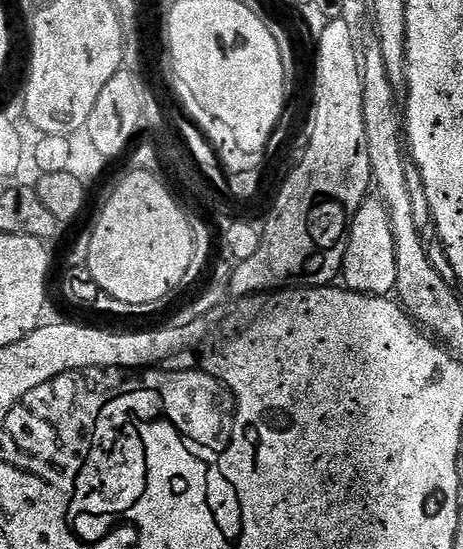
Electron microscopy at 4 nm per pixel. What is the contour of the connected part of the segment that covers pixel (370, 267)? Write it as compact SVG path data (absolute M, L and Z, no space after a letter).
M366 199L353 217L339 277L344 288L365 297L389 297L394 292L395 239L391 231L391 215L380 199Z

